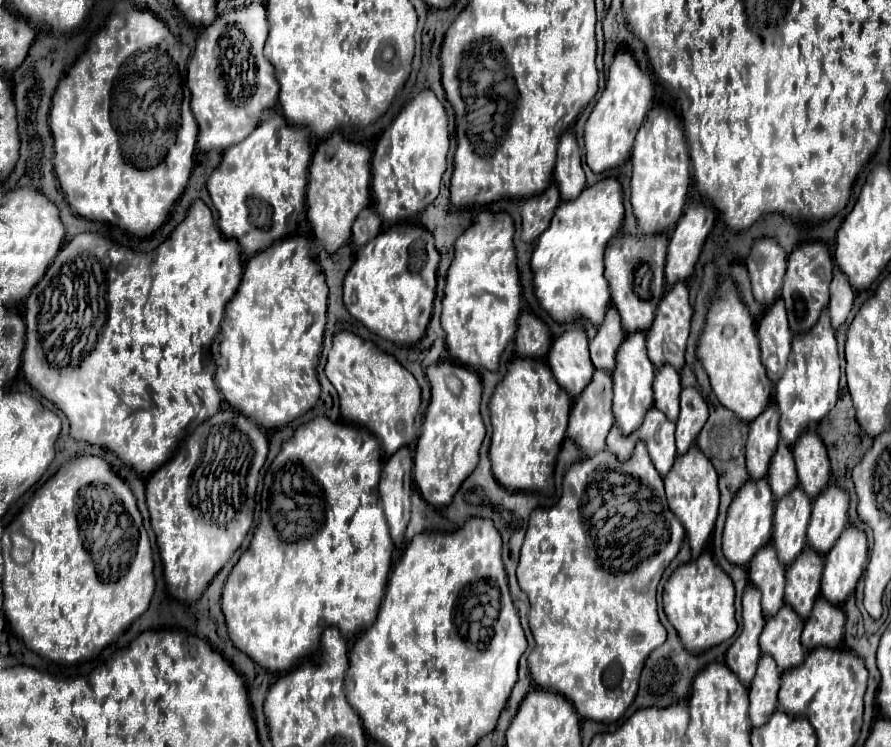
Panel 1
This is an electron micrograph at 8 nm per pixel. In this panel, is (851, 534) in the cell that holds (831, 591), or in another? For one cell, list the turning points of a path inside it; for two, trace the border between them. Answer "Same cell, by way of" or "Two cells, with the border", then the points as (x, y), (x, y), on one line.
Same cell, by way of (835, 570)

